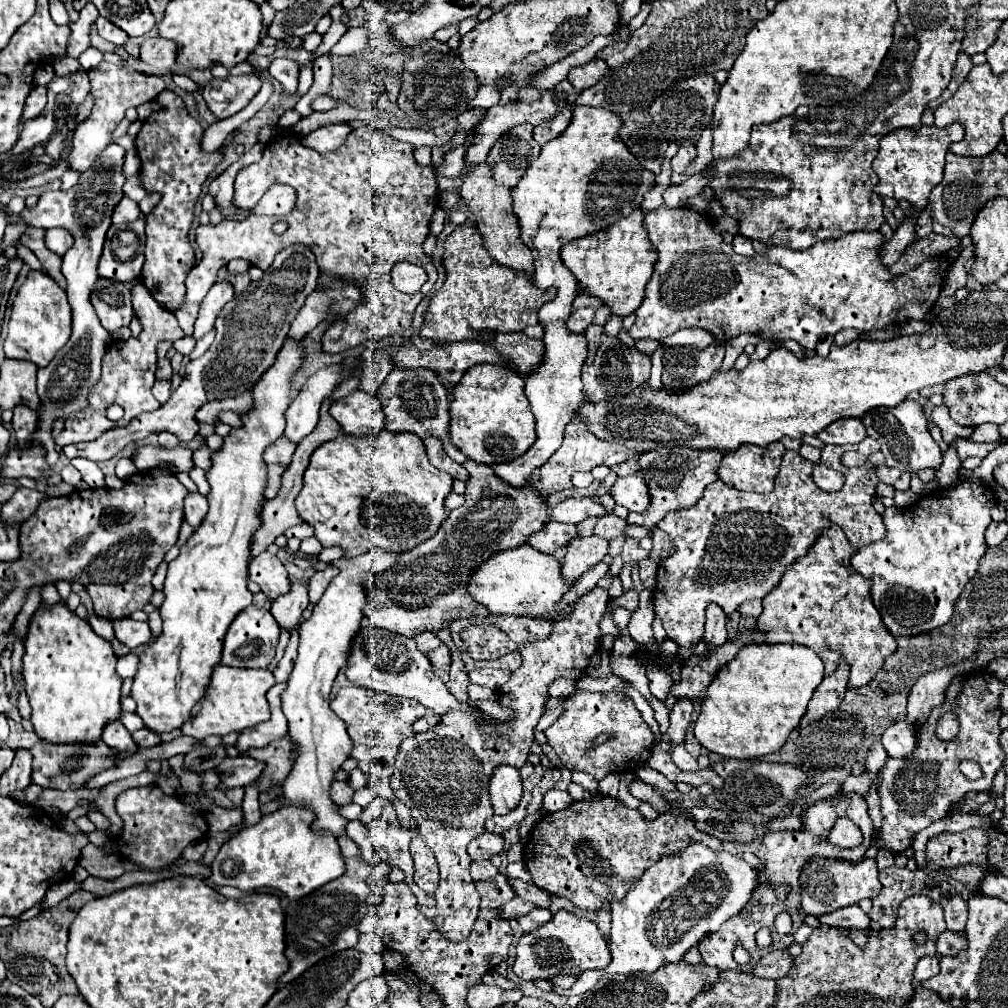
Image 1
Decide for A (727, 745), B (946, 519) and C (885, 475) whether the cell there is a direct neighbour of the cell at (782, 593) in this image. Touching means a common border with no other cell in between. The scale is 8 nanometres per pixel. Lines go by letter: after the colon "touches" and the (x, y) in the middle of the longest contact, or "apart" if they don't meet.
A: touches (820, 660)
B: touches (870, 595)
C: apart

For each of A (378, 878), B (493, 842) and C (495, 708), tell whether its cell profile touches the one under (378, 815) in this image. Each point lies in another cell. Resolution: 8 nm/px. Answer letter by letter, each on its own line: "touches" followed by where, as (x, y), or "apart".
A: touches (386, 863)
B: touches (468, 845)
C: touches (511, 709)

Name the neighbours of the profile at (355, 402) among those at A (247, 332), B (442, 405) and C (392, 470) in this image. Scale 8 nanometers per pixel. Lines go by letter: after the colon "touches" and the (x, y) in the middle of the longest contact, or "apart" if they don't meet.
A: apart
B: touches (381, 409)
C: touches (362, 436)

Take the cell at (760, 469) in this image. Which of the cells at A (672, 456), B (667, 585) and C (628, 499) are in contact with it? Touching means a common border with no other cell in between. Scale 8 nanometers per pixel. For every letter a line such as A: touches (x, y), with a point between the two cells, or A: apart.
A: touches (718, 467)
B: touches (752, 491)
C: apart

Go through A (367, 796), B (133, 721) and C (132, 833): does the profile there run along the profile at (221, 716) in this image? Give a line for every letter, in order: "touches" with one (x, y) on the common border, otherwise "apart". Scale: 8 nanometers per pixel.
A: apart
B: apart
C: apart

